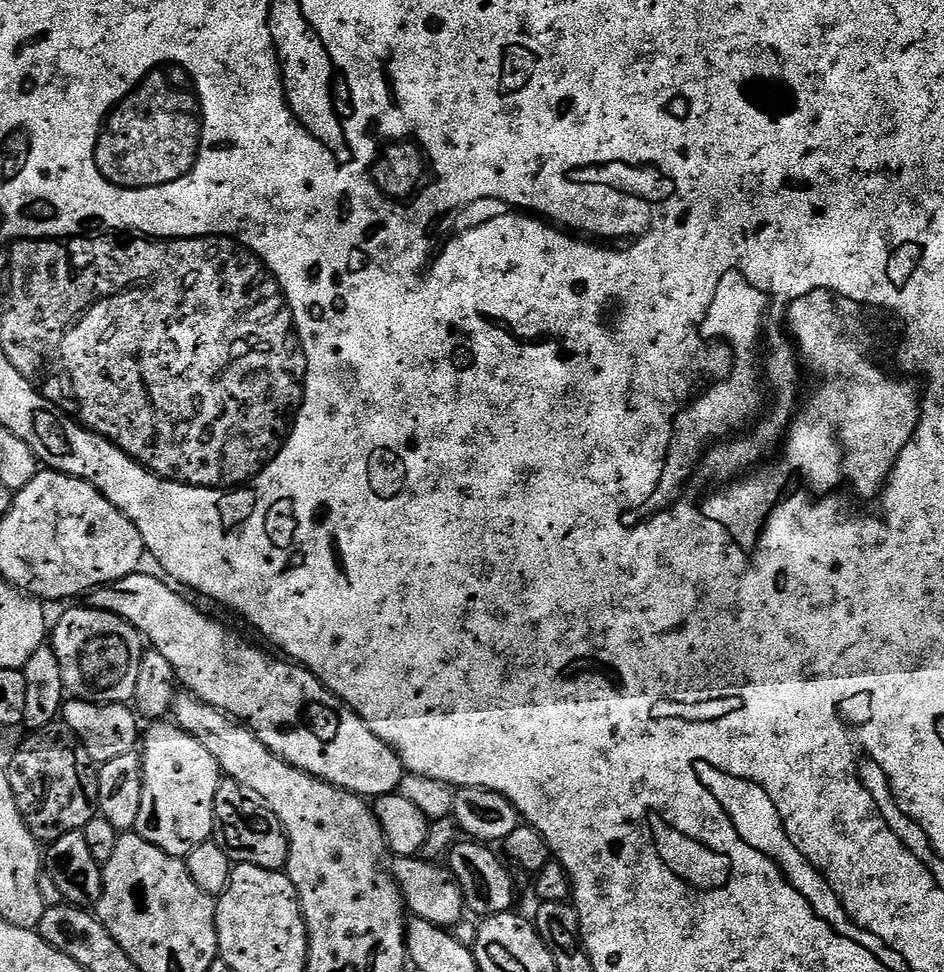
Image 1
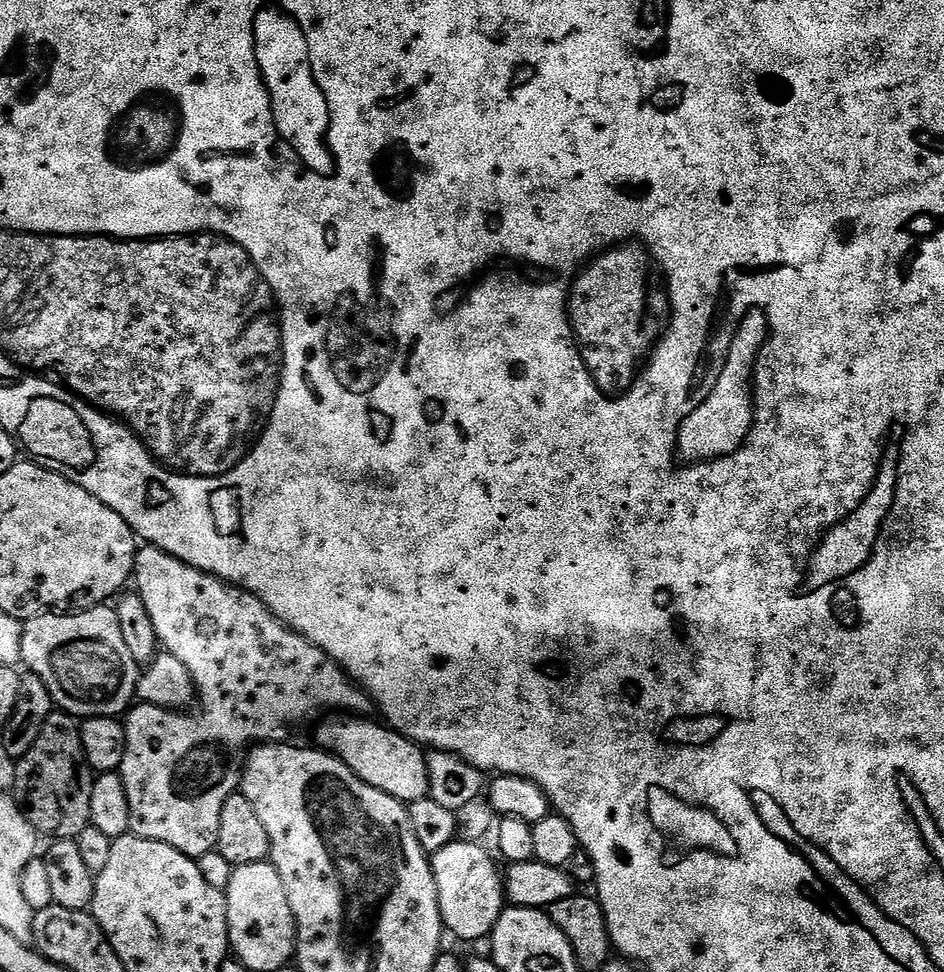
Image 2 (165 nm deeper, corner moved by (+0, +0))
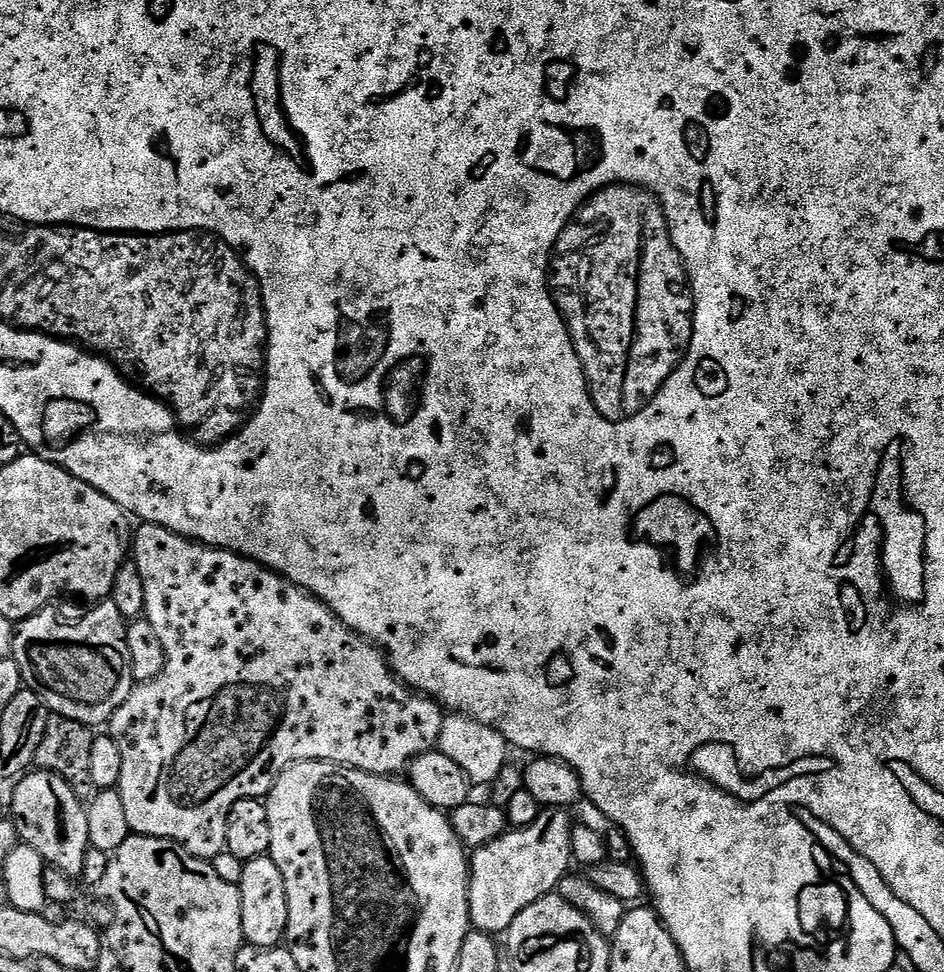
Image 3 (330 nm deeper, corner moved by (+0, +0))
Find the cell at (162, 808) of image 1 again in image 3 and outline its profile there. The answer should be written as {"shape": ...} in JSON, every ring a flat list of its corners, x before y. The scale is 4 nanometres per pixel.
{"shape":[[141,523,139,527,137,532,135,529,130,552,138,566,138,574,142,574,142,586,146,589,144,616,162,641,166,662,162,674,133,687,126,702,118,706,106,725,107,735,112,736,114,742,118,742,118,750,122,750,122,778,118,791,126,810,126,822,130,822,135,835,172,840,176,844,183,844,190,854,211,862,226,849,226,822,234,802,267,797,274,782,290,765,303,760,330,760,345,768,357,768,375,776,395,777,407,769,411,760,424,752,433,751,439,745,445,709,432,697,415,692,403,684,389,668,388,658,383,651,344,624,317,596,312,596,305,588,299,588,279,572,271,572,266,566,237,552,198,544,157,524]]}

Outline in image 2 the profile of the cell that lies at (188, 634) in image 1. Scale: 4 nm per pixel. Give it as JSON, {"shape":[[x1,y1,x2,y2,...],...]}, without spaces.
{"shape":[[336,718,328,720,320,728,321,749,339,758,355,776,362,778,374,790,390,794,406,806,428,796,430,778,426,766,426,752,415,740,409,740,402,732,394,732,383,723,375,724,368,718]]}

